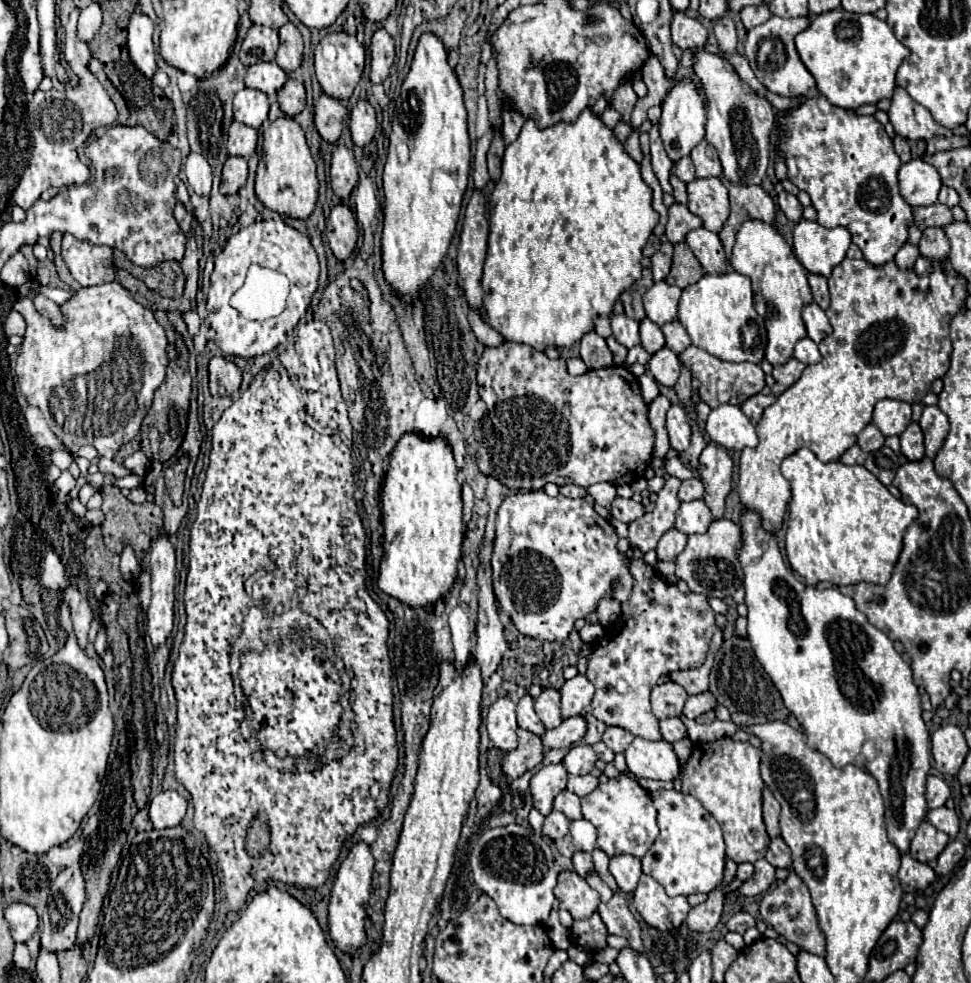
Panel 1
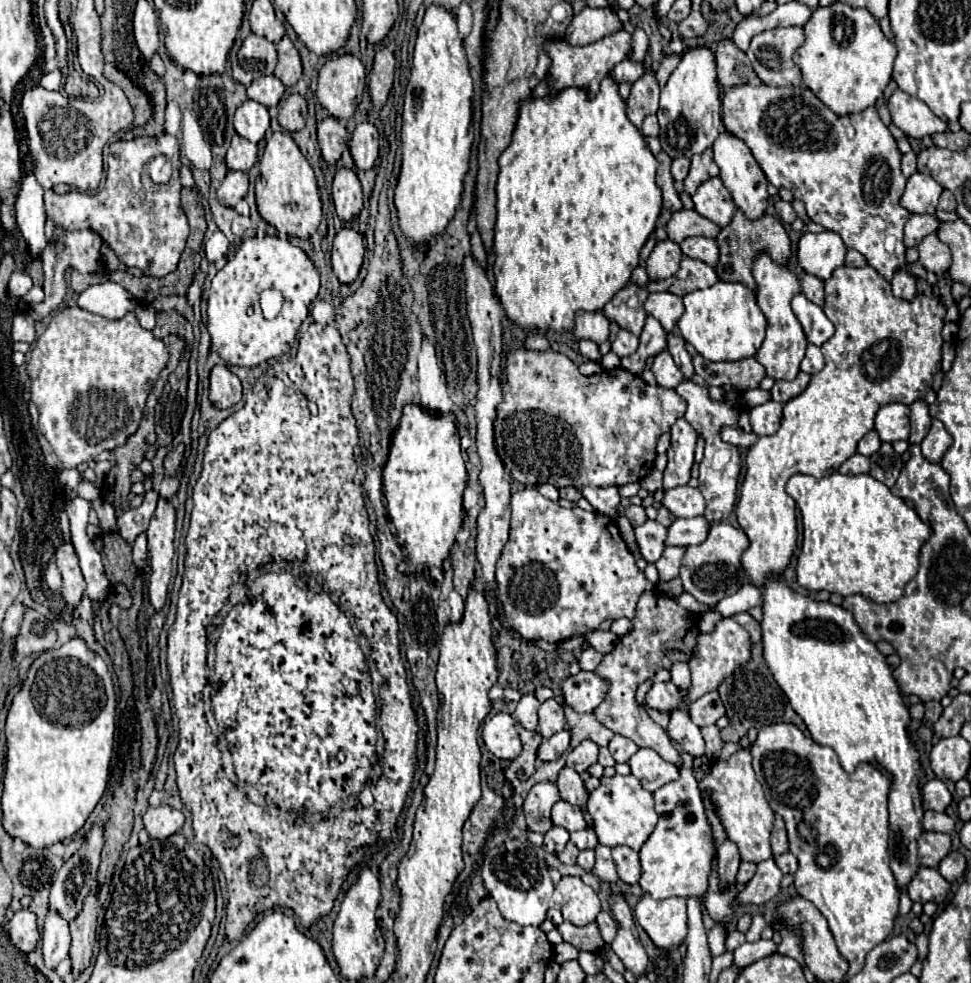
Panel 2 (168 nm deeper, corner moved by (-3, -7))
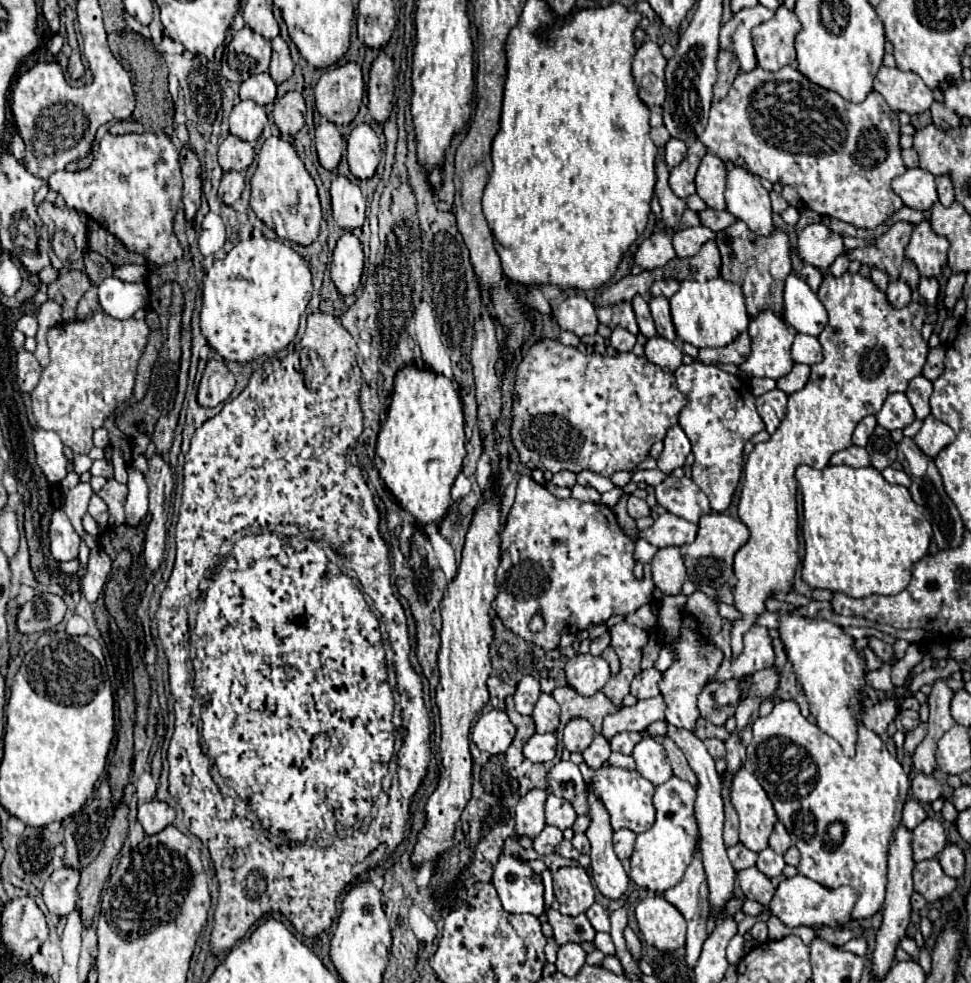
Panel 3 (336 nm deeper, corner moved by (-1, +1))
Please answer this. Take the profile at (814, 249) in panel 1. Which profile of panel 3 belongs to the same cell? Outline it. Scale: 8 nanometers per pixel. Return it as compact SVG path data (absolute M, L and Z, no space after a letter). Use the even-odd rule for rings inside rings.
M811 223L801 231L797 249L799 257L805 263L821 271L825 271L827 265L831 265L831 261L835 261L835 257L845 251L843 237L839 233L833 233L823 223Z

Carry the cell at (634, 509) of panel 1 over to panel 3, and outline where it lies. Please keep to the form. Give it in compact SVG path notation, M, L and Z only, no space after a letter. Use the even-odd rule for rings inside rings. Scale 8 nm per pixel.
M635 495L627 497L627 509L629 509L629 517L633 517L633 519L649 515L649 505L643 499L637 499Z

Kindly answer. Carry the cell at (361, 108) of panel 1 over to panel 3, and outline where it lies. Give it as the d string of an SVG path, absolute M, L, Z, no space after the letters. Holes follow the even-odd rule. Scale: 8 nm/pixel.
M357 125L347 139L347 161L351 173L359 179L373 177L381 159L381 143L377 133L367 125Z

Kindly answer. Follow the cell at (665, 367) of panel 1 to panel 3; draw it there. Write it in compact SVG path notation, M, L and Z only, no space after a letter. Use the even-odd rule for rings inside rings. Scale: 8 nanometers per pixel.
M653 337L647 341L645 345L645 357L659 365L663 371L667 373L673 373L679 365L681 365L681 359L683 359L683 351L679 347L679 343L673 343L673 341L667 341L663 337Z

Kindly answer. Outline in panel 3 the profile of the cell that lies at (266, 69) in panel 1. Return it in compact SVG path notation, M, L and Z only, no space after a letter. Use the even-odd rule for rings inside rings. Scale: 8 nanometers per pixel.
M259 73L255 77L249 77L239 87L241 99L251 99L259 105L271 103L275 99L275 95L277 95L277 85L275 85L275 81L271 79L269 73Z

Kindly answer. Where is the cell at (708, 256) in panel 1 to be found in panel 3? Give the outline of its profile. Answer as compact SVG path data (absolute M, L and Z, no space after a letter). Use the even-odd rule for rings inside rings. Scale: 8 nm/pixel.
M699 225L699 227L677 231L673 235L673 247L675 247L677 257L693 257L703 247L703 243L713 241L713 239L715 239L715 233Z

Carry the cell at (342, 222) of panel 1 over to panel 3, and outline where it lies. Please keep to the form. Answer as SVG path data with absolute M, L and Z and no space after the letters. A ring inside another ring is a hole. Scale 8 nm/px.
M345 231L337 239L337 245L333 249L331 279L341 295L351 295L359 287L361 273L363 273L361 241L351 231Z

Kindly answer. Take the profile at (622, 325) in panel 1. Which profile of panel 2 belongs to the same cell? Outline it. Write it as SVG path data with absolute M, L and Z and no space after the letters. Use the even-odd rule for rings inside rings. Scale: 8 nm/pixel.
M621 329L621 331L617 333L617 339L613 341L613 351L615 351L619 357L627 357L627 355L633 355L633 353L637 351L637 345L639 345L639 339L637 339L633 333Z

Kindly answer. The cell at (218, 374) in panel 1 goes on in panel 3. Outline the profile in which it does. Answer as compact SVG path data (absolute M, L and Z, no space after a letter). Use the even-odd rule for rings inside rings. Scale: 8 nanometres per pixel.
M211 359L205 367L203 377L201 377L197 401L203 407L215 407L231 395L233 387L235 387L235 377L227 369L227 365L223 361Z

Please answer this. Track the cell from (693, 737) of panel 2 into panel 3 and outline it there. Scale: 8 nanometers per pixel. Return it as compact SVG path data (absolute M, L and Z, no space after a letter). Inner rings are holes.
M689 615L683 617L683 627L681 627L681 637L677 641L673 641L675 645L675 663L663 673L663 681L659 683L661 693L665 697L667 703L667 711L665 711L665 719L667 723L679 727L679 729L687 729L693 731L695 729L695 721L699 719L699 709L697 709L697 695L703 689L703 685L707 683L707 679L717 671L723 653L711 645L707 645L699 633L697 633L697 621Z

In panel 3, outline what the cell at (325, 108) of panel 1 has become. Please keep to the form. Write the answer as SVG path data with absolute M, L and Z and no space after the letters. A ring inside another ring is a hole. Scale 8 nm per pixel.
M325 121L325 123L317 125L317 129L315 129L315 147L317 147L319 163L325 169L333 171L339 165L339 159L347 147L347 141L343 139L343 135L339 133L335 123Z

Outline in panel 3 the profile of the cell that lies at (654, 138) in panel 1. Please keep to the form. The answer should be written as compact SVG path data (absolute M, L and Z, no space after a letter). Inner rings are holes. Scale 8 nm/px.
M659 161L655 165L655 175L657 175L657 185L655 185L655 195L659 197L659 203L663 207L663 219L669 227L675 227L681 221L681 215L687 209L685 199L677 197L671 187L669 187L669 167L665 161Z

